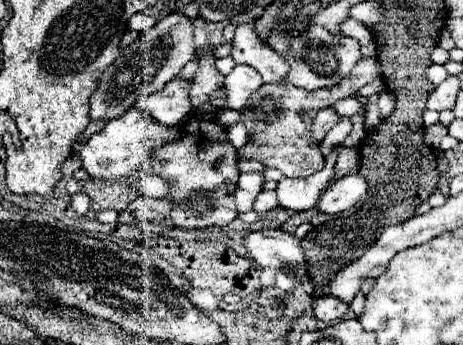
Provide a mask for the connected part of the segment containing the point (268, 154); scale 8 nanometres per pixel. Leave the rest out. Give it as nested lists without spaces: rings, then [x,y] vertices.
[[[369,57],[369,59],[361,59],[349,77],[341,79],[341,83],[329,88],[305,91],[305,89],[293,87],[285,81],[265,83],[257,93],[251,95],[251,101],[245,109],[245,113],[251,115],[253,119],[257,117],[255,111],[261,111],[261,131],[263,131],[261,139],[247,143],[241,151],[237,151],[237,157],[261,161],[265,167],[275,167],[275,169],[283,171],[285,177],[291,177],[291,179],[305,179],[305,177],[321,171],[325,165],[325,157],[321,155],[319,145],[313,143],[311,135],[309,135],[313,117],[317,115],[319,109],[323,109],[339,99],[355,95],[363,85],[375,81],[377,77],[381,77],[381,63],[375,57]]]

